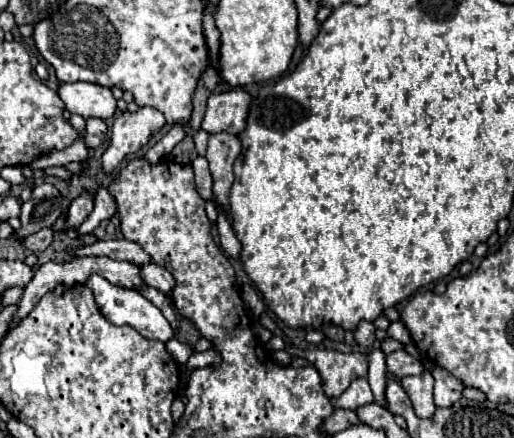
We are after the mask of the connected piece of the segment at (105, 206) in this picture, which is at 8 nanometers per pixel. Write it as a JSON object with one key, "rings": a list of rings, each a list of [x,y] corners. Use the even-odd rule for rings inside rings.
{"rings":[[[100,187],[98,195],[96,195],[96,201],[94,201],[94,211],[90,213],[90,217],[78,227],[78,233],[92,233],[100,221],[104,219],[110,219],[112,215],[116,213],[116,203],[112,199],[112,195]]]}

